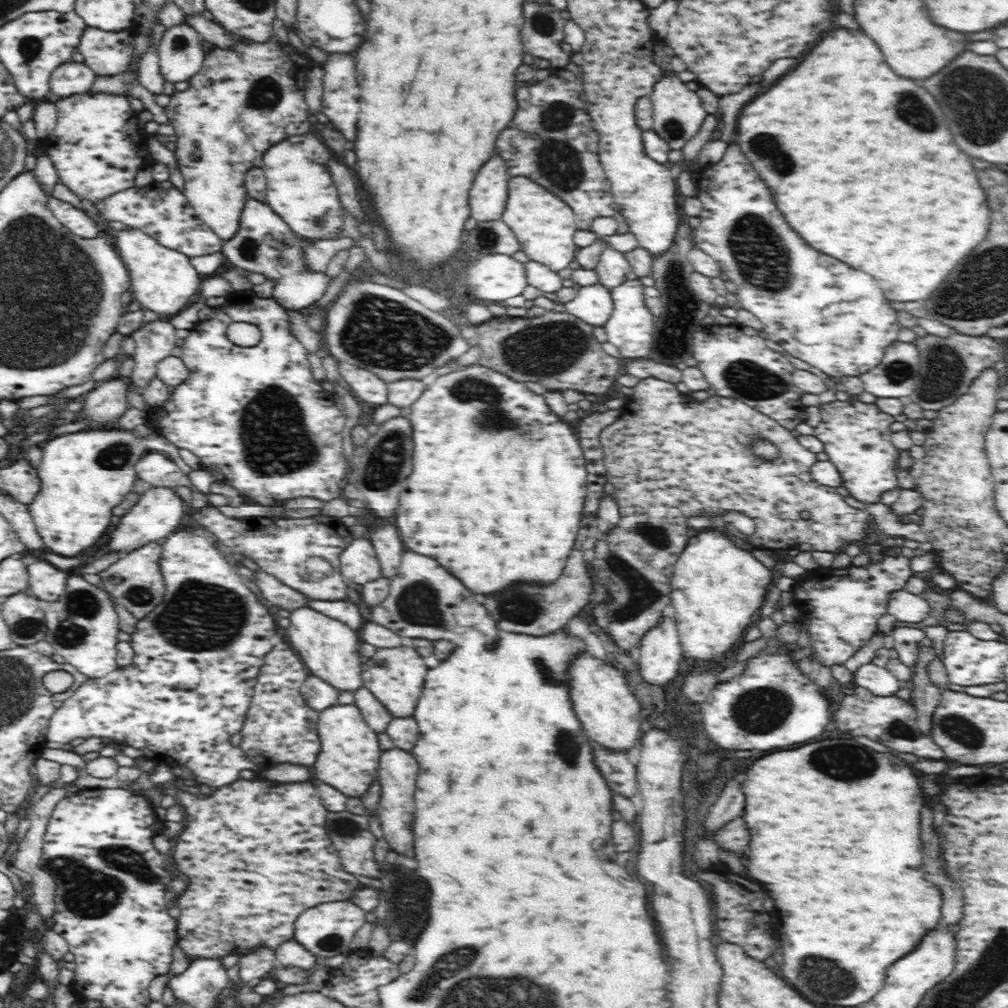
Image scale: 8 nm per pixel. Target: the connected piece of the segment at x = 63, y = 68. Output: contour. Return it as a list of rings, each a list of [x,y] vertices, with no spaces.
[[[78,62],[62,64],[50,74],[50,96],[66,97],[90,90],[95,81],[95,74],[87,65]]]

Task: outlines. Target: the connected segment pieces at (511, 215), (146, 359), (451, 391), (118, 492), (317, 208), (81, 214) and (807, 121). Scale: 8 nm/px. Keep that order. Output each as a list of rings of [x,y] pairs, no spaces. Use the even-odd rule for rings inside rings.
[[[509,177],[507,191],[508,198],[501,219],[515,234],[522,252],[528,255],[530,261],[545,264],[555,271],[568,267],[579,250],[573,237],[579,229],[574,211],[529,178]]]
[[[149,322],[142,324],[131,334],[136,347],[133,359],[135,366],[128,378],[131,388],[136,390],[144,388],[150,380],[157,376],[157,364],[166,357],[172,356],[172,350],[181,341],[182,333],[176,330],[170,322]]]
[[[468,366],[458,372],[450,372],[428,380],[426,392],[410,408],[409,420],[414,428],[414,470],[404,480],[404,490],[400,492],[400,504],[396,508],[396,526],[402,536],[402,542],[408,550],[436,558],[442,568],[446,568],[452,576],[456,576],[468,590],[476,594],[500,594],[510,584],[538,584],[548,586],[560,578],[570,550],[574,548],[576,534],[581,530],[584,496],[586,496],[586,462],[579,440],[568,424],[564,424],[544,402],[542,396],[532,394],[522,382],[512,382],[504,374],[492,372],[485,366]]]
[[[115,427],[89,429],[86,432],[58,436],[44,444],[38,474],[42,492],[27,505],[36,528],[46,542],[46,548],[60,556],[78,556],[94,548],[112,526],[112,508],[124,500],[136,482],[135,465],[146,453],[162,453],[174,460],[188,476],[193,471],[182,458],[180,450],[156,432],[152,436],[137,438],[132,432]],[[104,458],[110,458],[104,462]]]
[[[314,134],[290,135],[270,146],[262,158],[266,172],[266,202],[303,239],[339,238],[342,226],[342,204],[338,190],[328,172],[330,150]]]
[[[49,198],[47,207],[72,234],[80,238],[96,238],[100,234],[98,221],[82,209],[74,207],[68,202],[62,202],[56,198]]]
[[[834,30],[800,62],[796,70],[782,76],[778,84],[774,84],[766,94],[746,103],[737,117],[733,140],[741,149],[743,156],[750,162],[758,176],[770,188],[778,210],[786,216],[788,224],[798,232],[798,236],[816,248],[822,254],[838,258],[840,262],[852,266],[854,270],[868,272],[874,276],[878,286],[884,290],[884,296],[894,302],[914,302],[926,300],[946,278],[948,274],[988,236],[986,230],[990,226],[990,210],[986,208],[982,188],[976,178],[976,170],[972,168],[970,156],[966,156],[954,142],[948,124],[938,102],[926,94],[924,88],[916,86],[914,80],[898,78],[892,68],[884,62],[878,46],[860,30]]]

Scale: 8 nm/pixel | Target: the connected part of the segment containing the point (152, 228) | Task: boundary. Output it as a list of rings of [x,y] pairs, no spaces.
[[[153,181],[144,187],[132,186],[96,207],[105,219],[123,222],[129,228],[141,230],[157,240],[158,244],[188,257],[214,254],[220,252],[223,246],[223,240],[196,216],[186,196],[170,181]]]

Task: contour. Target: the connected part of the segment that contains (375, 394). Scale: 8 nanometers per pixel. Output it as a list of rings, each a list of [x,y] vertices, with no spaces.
[[[338,361],[338,372],[348,382],[352,395],[360,403],[384,405],[388,403],[388,385],[377,374],[346,362]]]

